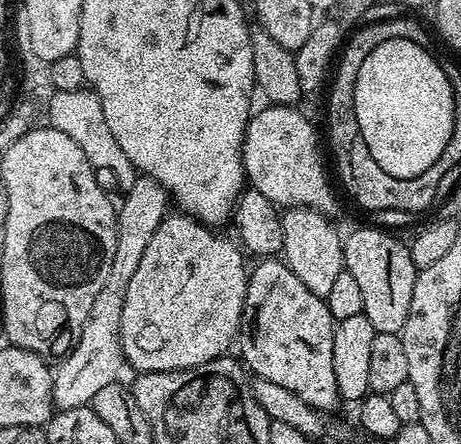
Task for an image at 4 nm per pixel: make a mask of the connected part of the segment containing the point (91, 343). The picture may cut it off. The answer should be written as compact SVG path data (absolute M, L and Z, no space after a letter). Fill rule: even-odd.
M138 177L132 189L125 191L121 198L122 204L119 202L116 207L116 253L112 257L108 281L104 281L104 289L100 289L96 301L92 301L92 310L88 313L88 321L84 321L80 337L59 362L63 363L53 372L51 397L58 411L85 407L92 401L92 397L96 397L99 389L119 382L121 375L118 374L124 368L120 329L120 317L124 317L124 293L128 293L128 281L132 281L132 273L136 273L136 268L140 266L140 257L144 257L144 249L148 249L152 233L160 229L168 214L166 206L172 203L166 188L149 177Z

